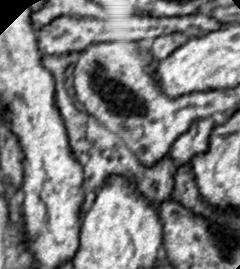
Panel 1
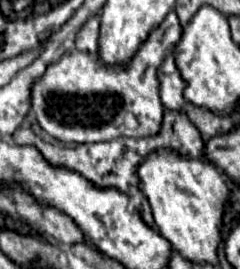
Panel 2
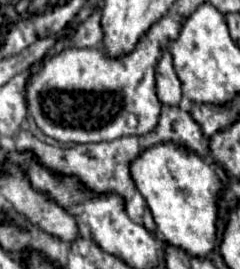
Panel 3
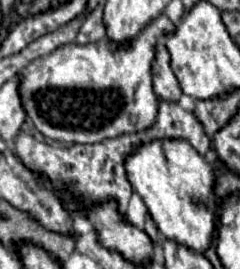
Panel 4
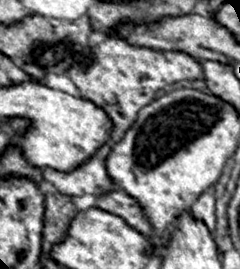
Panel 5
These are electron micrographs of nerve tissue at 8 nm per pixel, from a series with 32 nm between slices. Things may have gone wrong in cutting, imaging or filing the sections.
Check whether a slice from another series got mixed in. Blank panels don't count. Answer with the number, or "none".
none

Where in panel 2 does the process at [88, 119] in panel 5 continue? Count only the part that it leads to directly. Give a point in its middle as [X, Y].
[189, 198]

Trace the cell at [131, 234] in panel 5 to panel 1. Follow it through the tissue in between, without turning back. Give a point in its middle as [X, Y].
[230, 175]

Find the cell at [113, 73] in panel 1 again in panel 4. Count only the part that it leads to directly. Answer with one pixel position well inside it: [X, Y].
[81, 94]

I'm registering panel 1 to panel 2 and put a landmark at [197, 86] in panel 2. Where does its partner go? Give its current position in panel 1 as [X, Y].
[208, 156]

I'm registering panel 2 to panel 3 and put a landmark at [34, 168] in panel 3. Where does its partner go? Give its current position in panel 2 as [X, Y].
[34, 168]

